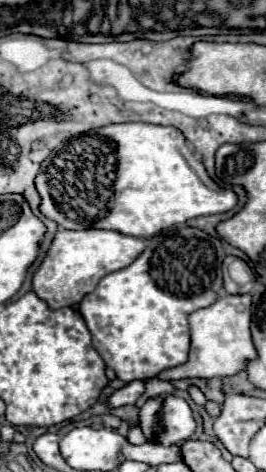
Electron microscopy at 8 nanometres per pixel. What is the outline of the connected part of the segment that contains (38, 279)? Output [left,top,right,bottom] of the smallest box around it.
[33,229,145,309]

